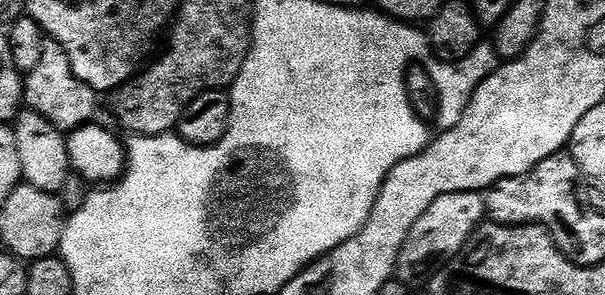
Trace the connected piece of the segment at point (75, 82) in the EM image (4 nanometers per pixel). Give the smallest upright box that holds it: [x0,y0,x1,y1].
[23,38,100,133]

